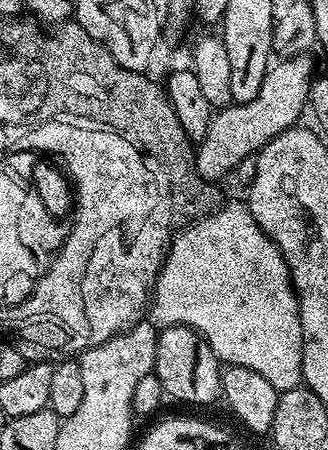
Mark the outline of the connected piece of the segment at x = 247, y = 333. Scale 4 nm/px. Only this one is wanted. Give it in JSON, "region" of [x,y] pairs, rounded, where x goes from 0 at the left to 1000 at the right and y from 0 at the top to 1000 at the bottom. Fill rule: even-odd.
{"region":[[[756,451],[695,453],[665,462],[646,480],[619,480],[598,496],[555,507],[527,527],[460,651],[460,711],[479,724],[555,720],[591,729],[634,760],[665,800],[802,831],[802,840],[814,840],[854,876],[875,869],[887,849],[918,831],[918,718],[905,653],[893,647],[893,622],[857,560],[826,529],[802,520]]]}

